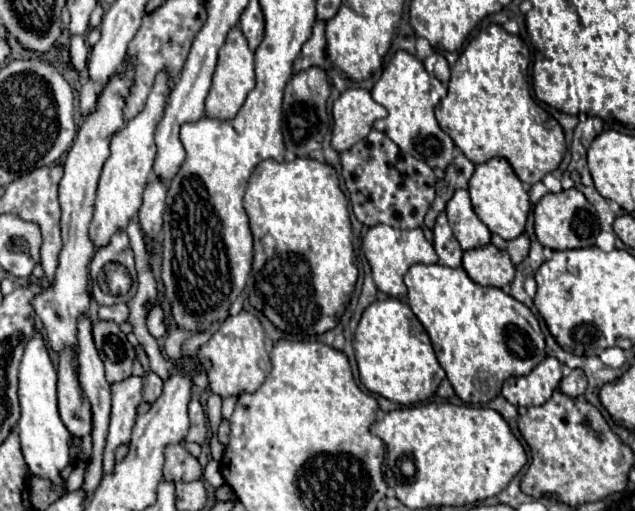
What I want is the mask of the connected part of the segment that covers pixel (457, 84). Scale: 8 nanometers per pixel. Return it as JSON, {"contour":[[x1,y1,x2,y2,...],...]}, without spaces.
{"contour":[[490,24,468,42,464,52,452,66,448,96,442,98,436,106,436,120,440,128,474,164,482,164,494,156,502,156,512,164,518,178,528,186,540,182,548,172,556,170,566,152,562,126,532,98,528,76,530,64,528,46,520,40,520,36,508,34,498,24]]}

